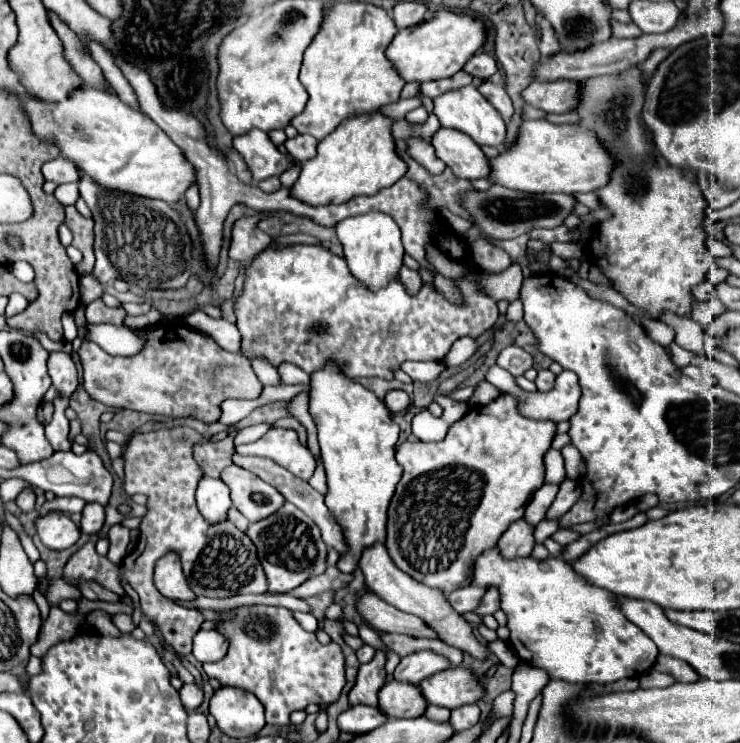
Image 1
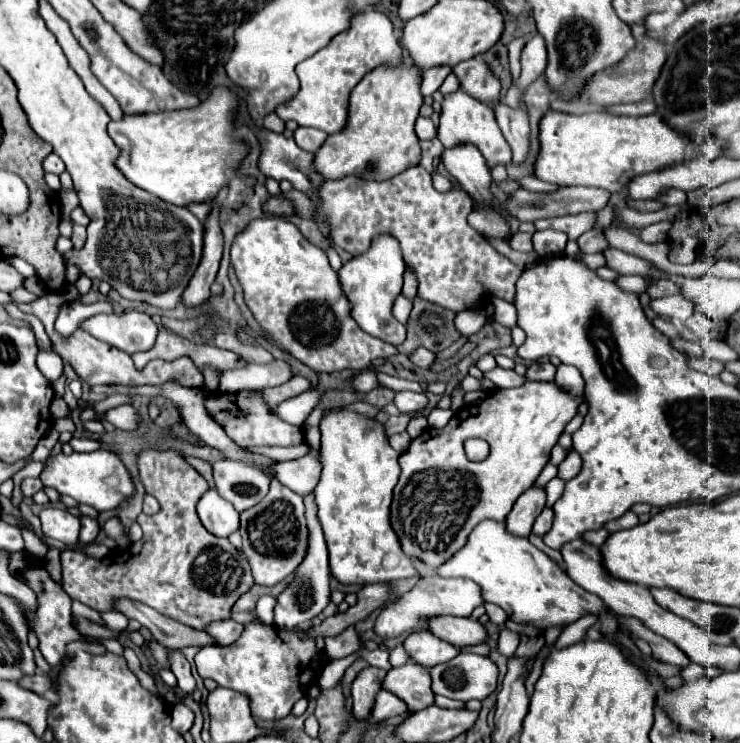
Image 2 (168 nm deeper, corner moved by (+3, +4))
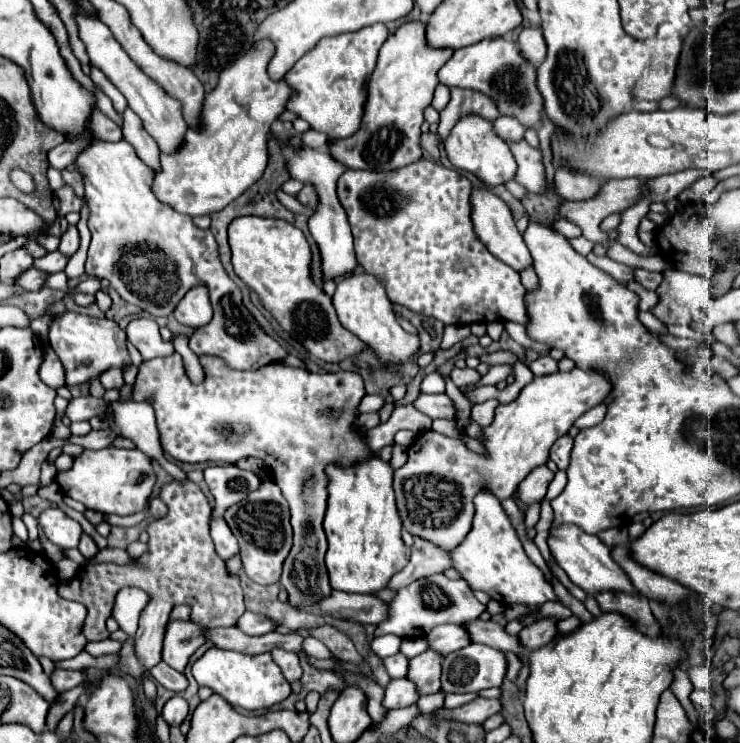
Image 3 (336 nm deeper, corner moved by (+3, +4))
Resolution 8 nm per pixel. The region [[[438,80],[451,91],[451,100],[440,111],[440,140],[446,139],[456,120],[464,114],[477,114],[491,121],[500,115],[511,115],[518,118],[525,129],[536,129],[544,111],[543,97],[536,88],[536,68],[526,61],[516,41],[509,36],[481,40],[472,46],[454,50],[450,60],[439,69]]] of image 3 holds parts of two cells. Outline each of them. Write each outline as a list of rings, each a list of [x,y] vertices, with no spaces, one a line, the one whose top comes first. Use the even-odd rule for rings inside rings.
[[[508,37],[481,40],[472,46],[466,46],[460,50],[454,50],[451,58],[438,72],[440,83],[448,87],[466,88],[484,92],[497,103],[500,115],[511,115],[518,118],[525,129],[539,124],[540,115],[544,111],[543,97],[536,88],[536,68],[526,61],[526,57],[520,53],[516,41]]]
[[[449,87],[451,100],[440,111],[438,134],[440,140],[446,139],[456,120],[464,114],[477,114],[487,120],[494,121],[500,113],[497,103],[484,92],[466,88]]]

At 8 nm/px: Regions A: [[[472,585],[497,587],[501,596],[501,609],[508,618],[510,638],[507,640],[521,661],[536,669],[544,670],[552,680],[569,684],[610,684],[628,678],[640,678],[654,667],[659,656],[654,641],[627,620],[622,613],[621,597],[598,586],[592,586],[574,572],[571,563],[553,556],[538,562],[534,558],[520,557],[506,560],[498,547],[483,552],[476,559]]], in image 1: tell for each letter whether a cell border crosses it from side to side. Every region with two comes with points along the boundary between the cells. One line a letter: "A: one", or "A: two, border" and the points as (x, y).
A: one

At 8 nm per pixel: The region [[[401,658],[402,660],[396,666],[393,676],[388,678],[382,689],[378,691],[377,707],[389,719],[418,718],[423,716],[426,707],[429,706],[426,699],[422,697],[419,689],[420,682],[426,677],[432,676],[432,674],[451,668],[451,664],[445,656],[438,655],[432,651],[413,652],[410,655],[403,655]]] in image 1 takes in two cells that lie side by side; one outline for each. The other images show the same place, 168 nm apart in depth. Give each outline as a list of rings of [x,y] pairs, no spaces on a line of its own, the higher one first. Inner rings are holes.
[[[432,651],[413,652],[413,654],[403,655],[401,658],[400,664],[396,666],[396,670],[391,676],[392,679],[416,687],[419,687],[420,682],[426,677],[451,668],[451,664],[445,656]]]
[[[392,677],[388,678],[382,689],[378,691],[377,707],[389,719],[418,718],[423,716],[428,706],[419,687],[398,682]]]

